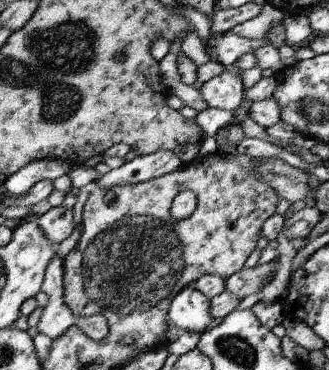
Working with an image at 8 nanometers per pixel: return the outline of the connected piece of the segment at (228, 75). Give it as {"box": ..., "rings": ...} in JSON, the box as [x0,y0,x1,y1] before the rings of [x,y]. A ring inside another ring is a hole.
{"box":[200,67,245,111],"rings":[[[224,67],[218,76],[200,86],[200,95],[209,107],[235,111],[245,99],[240,71],[234,67]]]}

